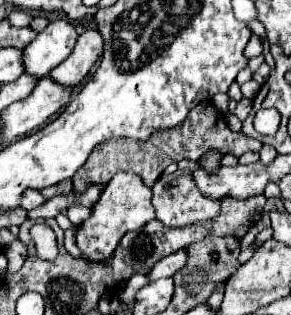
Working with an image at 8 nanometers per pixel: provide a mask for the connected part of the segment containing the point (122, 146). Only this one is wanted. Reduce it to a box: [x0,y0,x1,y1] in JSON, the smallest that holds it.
[73,101,261,191]

